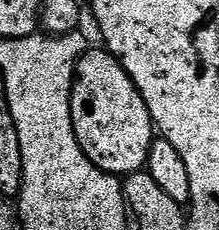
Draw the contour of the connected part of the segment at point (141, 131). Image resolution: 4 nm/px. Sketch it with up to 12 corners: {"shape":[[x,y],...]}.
{"shape":[[87,50],[72,125],[101,171],[145,168],[156,128],[117,57]]}

